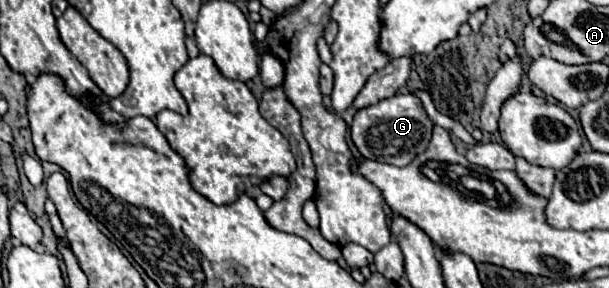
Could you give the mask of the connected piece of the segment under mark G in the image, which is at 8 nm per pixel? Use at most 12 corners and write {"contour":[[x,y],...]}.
{"contour":[[413,94],[357,110],[349,134],[363,158],[407,166],[433,122]]}

